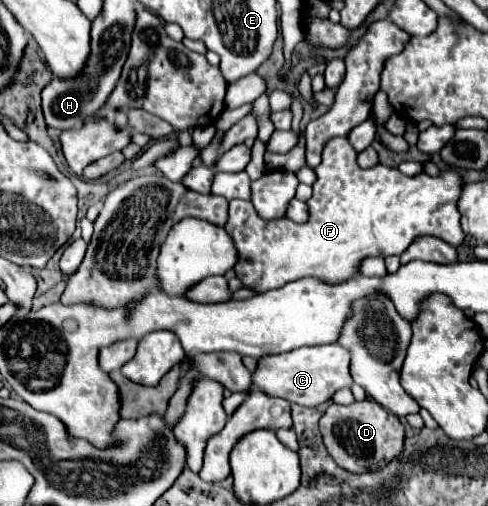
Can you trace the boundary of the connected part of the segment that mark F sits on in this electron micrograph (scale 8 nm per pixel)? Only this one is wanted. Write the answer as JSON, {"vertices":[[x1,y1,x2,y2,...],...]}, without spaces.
{"vertices":[[331,138,331,140,325,144,321,156,323,156,323,160,321,160,321,164,315,168,317,182,313,184,313,196,311,196,311,200,307,202,307,204,309,204,309,222,305,222,305,224,295,224,295,222,291,222,289,218,265,222,265,220,261,220,261,218,257,216,257,212,255,212,255,208,253,208,251,202,245,202,245,200,231,200,231,202,229,202,229,218,227,218,227,222,225,222,223,228,225,228,227,234,233,238,235,246,237,246,237,250,239,250,239,262,235,264,235,274,237,274,237,278,245,284,245,288,251,288,251,290,255,290,255,292,265,292,265,290,281,288,281,286,285,286,287,282,293,282,293,280,299,280,299,278,309,278,309,276,321,278,321,280,325,280,325,282,345,282,345,280,351,280,351,278,357,276,361,260,365,260,365,258,369,258,369,256,381,256,381,258,399,256,399,254,403,254,403,252,407,250,407,246,409,246,415,238,419,238,419,236,435,236,435,238,441,238,441,240,449,242,451,246,459,246,459,244,463,242,465,234,463,234,463,230,461,230,461,224,459,224,461,214,459,214,459,210,457,210,457,200,459,200,459,196,461,196,463,178,461,178,461,174,459,174,457,170,445,168,445,170,441,170,437,176,427,176,425,172,421,172,421,174,417,174,417,176,405,176,405,174,401,174,397,168,389,168,389,166,383,166,383,164,377,164,377,166,373,166,373,168,363,170,363,168,357,166,357,152,353,150,353,146,351,146,345,138]]}

